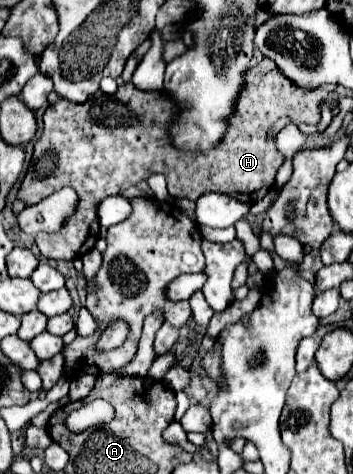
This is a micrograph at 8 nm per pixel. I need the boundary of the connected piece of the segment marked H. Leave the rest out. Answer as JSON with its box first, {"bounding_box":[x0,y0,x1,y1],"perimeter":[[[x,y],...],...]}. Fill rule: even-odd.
{"bounding_box":[18,58,334,260],"perimeter":[[[264,58],[258,66],[246,72],[246,86],[240,92],[236,112],[230,118],[226,140],[210,152],[182,152],[170,144],[168,126],[178,108],[164,92],[142,92],[130,82],[122,84],[114,96],[96,92],[84,104],[58,100],[44,112],[44,130],[34,144],[30,172],[24,176],[18,200],[24,204],[38,204],[52,192],[74,186],[80,196],[80,206],[64,223],[59,233],[40,232],[35,243],[42,256],[56,260],[72,260],[84,256],[94,248],[100,232],[96,206],[102,198],[120,194],[150,176],[150,162],[154,174],[162,172],[168,182],[168,192],[174,198],[196,200],[208,192],[220,192],[244,202],[258,202],[272,188],[284,156],[276,152],[274,142],[266,142],[268,128],[280,118],[290,116],[296,124],[318,124],[320,102],[334,92],[334,84],[326,84],[316,92],[294,88],[276,64]],[[162,138],[162,142],[160,142]]]}

